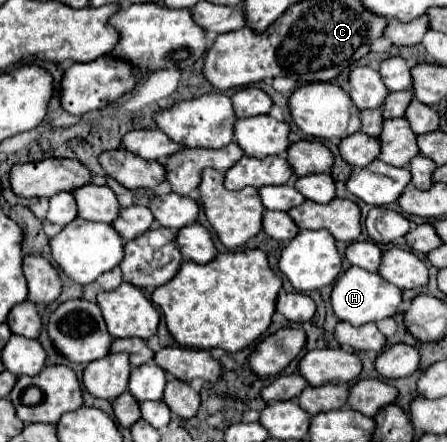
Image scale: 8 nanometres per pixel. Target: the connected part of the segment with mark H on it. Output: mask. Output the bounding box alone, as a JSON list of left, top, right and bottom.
[331,267,401,325]

